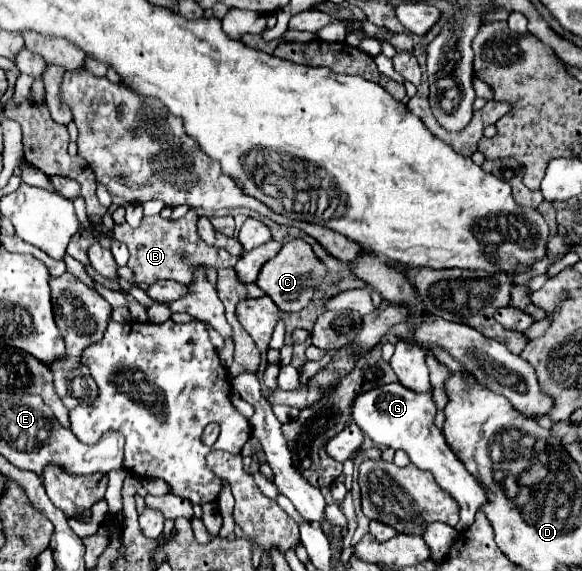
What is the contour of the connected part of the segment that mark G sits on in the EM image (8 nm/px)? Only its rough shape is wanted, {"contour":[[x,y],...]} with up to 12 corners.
{"contour":[[397,382],[353,400],[379,448],[401,448],[459,508],[465,532],[487,502],[433,424],[431,392]]}

